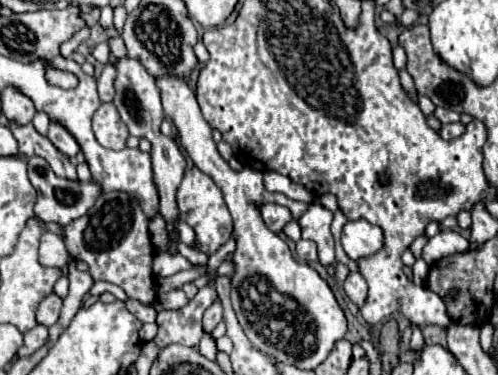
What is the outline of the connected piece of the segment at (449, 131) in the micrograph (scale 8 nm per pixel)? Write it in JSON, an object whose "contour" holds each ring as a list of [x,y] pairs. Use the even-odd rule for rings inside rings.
{"contour":[[[449,123],[449,125],[441,125],[441,129],[437,131],[443,139],[455,139],[465,131],[465,125],[461,123]]]}

